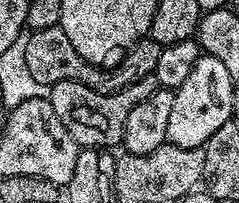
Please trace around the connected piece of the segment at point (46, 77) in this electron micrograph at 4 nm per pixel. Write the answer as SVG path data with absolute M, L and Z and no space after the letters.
M56 25L46 29L32 30L24 38L23 48L27 59L27 71L31 71L35 83L39 83L42 87L70 81L71 83L83 83L91 87L91 91L99 91L99 95L111 95L115 91L123 91L123 87L139 79L152 77L155 63L159 61L163 46L155 43L146 35L120 54L121 62L114 69L105 69L109 67L102 67L100 64L83 59L79 51L71 47L71 39L67 39L60 25Z

